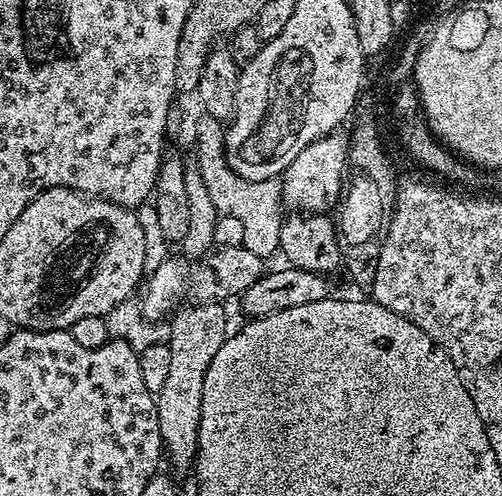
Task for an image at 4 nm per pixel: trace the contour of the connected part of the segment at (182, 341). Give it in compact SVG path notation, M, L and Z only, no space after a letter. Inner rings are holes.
M220 304L184 306L171 317L166 341L170 350L169 376L154 399L167 463L169 460L180 472L193 471L202 418L202 382L206 382L206 370L214 362L214 354L222 350L229 335L228 316Z

